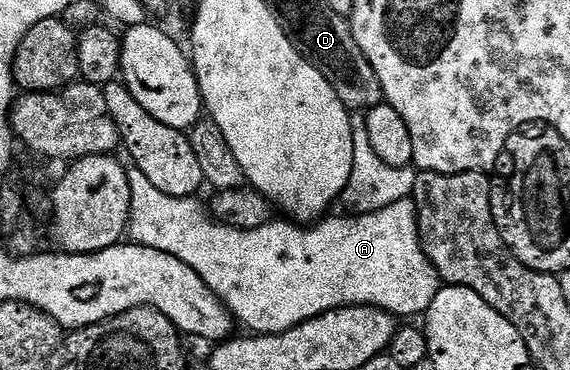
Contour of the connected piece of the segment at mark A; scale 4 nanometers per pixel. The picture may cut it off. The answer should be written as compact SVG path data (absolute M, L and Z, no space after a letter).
M133 168L128 174L128 182L132 192L132 214L128 217L131 240L135 244L154 247L158 251L166 251L166 255L174 255L178 259L182 259L182 263L186 263L186 267L193 269L206 283L206 287L210 291L214 291L214 295L223 301L225 309L232 314L233 318L239 324L241 321L248 328L245 330L251 331L253 334L278 334L286 332L288 329L296 328L300 324L322 316L326 312L332 312L338 308L346 308L348 305L372 306L384 309L397 319L403 319L403 317L408 317L404 319L416 319L412 317L418 316L419 313L420 316L427 314L430 303L434 303L434 295L438 295L438 291L442 288L438 271L432 266L428 256L425 255L424 248L420 242L420 232L416 222L416 203L412 197L402 199L398 203L390 203L390 207L382 207L382 211L374 211L373 213L343 215L344 217L328 215L315 223L309 224L307 227L301 227L296 223L289 223L284 219L274 219L269 225L263 225L257 229L235 229L229 225L221 225L219 221L209 216L205 206L203 209L196 197L175 197L174 195L166 195L162 191L158 191L158 187L154 187L154 183L150 183L150 179L146 179L146 175L142 175L142 171Z

